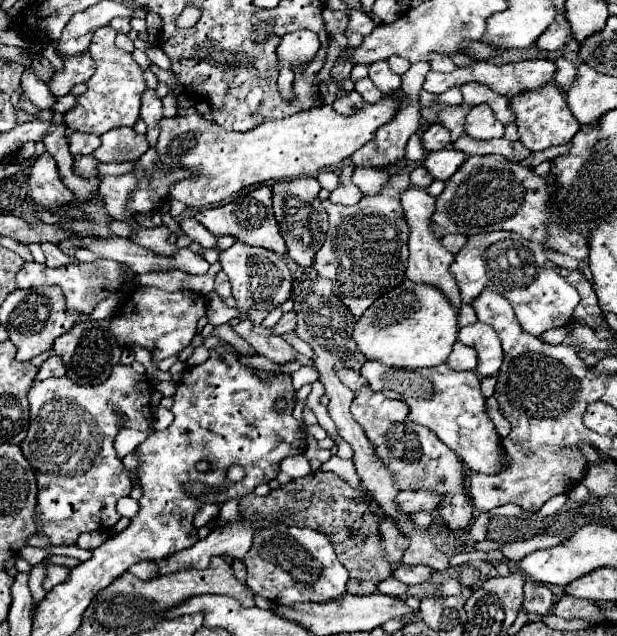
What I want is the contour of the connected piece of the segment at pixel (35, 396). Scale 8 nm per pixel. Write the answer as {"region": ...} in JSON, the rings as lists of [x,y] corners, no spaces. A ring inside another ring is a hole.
{"region":[[[116,364],[110,378],[98,386],[80,386],[70,378],[48,378],[42,382],[34,382],[28,400],[30,400],[30,428],[20,448],[30,462],[36,480],[38,480],[38,524],[40,532],[46,534],[54,546],[60,544],[76,544],[82,532],[92,530],[110,530],[120,514],[116,512],[116,502],[122,496],[130,496],[132,480],[130,472],[124,470],[120,458],[114,450],[114,438],[122,428],[138,431],[148,430],[152,422],[152,386],[146,376],[142,376],[142,392],[140,392],[140,374],[134,372],[132,366]],[[126,416],[122,426],[120,418]]]}

